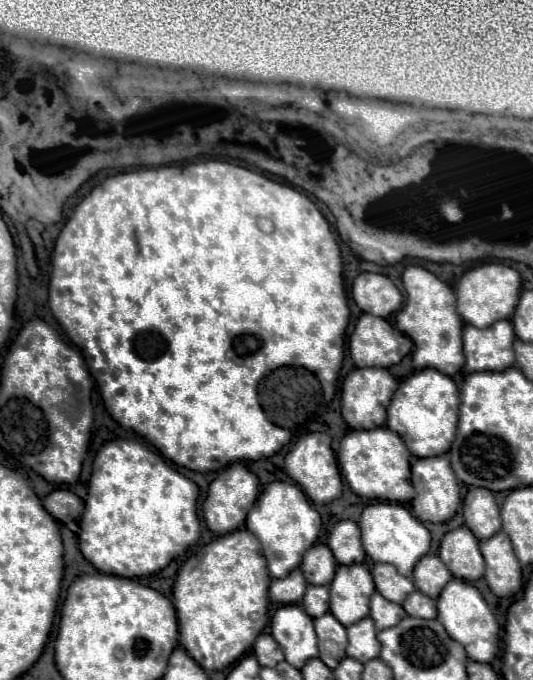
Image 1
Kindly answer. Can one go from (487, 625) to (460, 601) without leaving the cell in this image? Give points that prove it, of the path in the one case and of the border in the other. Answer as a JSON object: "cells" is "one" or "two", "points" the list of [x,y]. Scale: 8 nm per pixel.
{"cells":"one","points":[[473,634]]}

